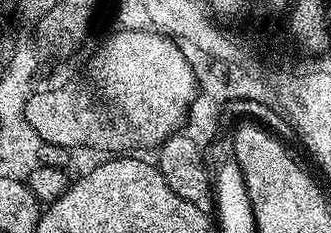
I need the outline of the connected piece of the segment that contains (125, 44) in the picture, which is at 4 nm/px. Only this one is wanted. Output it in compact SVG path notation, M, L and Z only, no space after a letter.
M117 31L116 35L104 41L103 47L95 51L98 58L95 61L94 106L67 91L31 99L27 115L43 138L64 144L96 142L98 146L112 147L117 153L143 153L146 147L158 149L170 135L176 134L184 126L188 108L195 99L196 81L193 69L177 43L155 31Z

